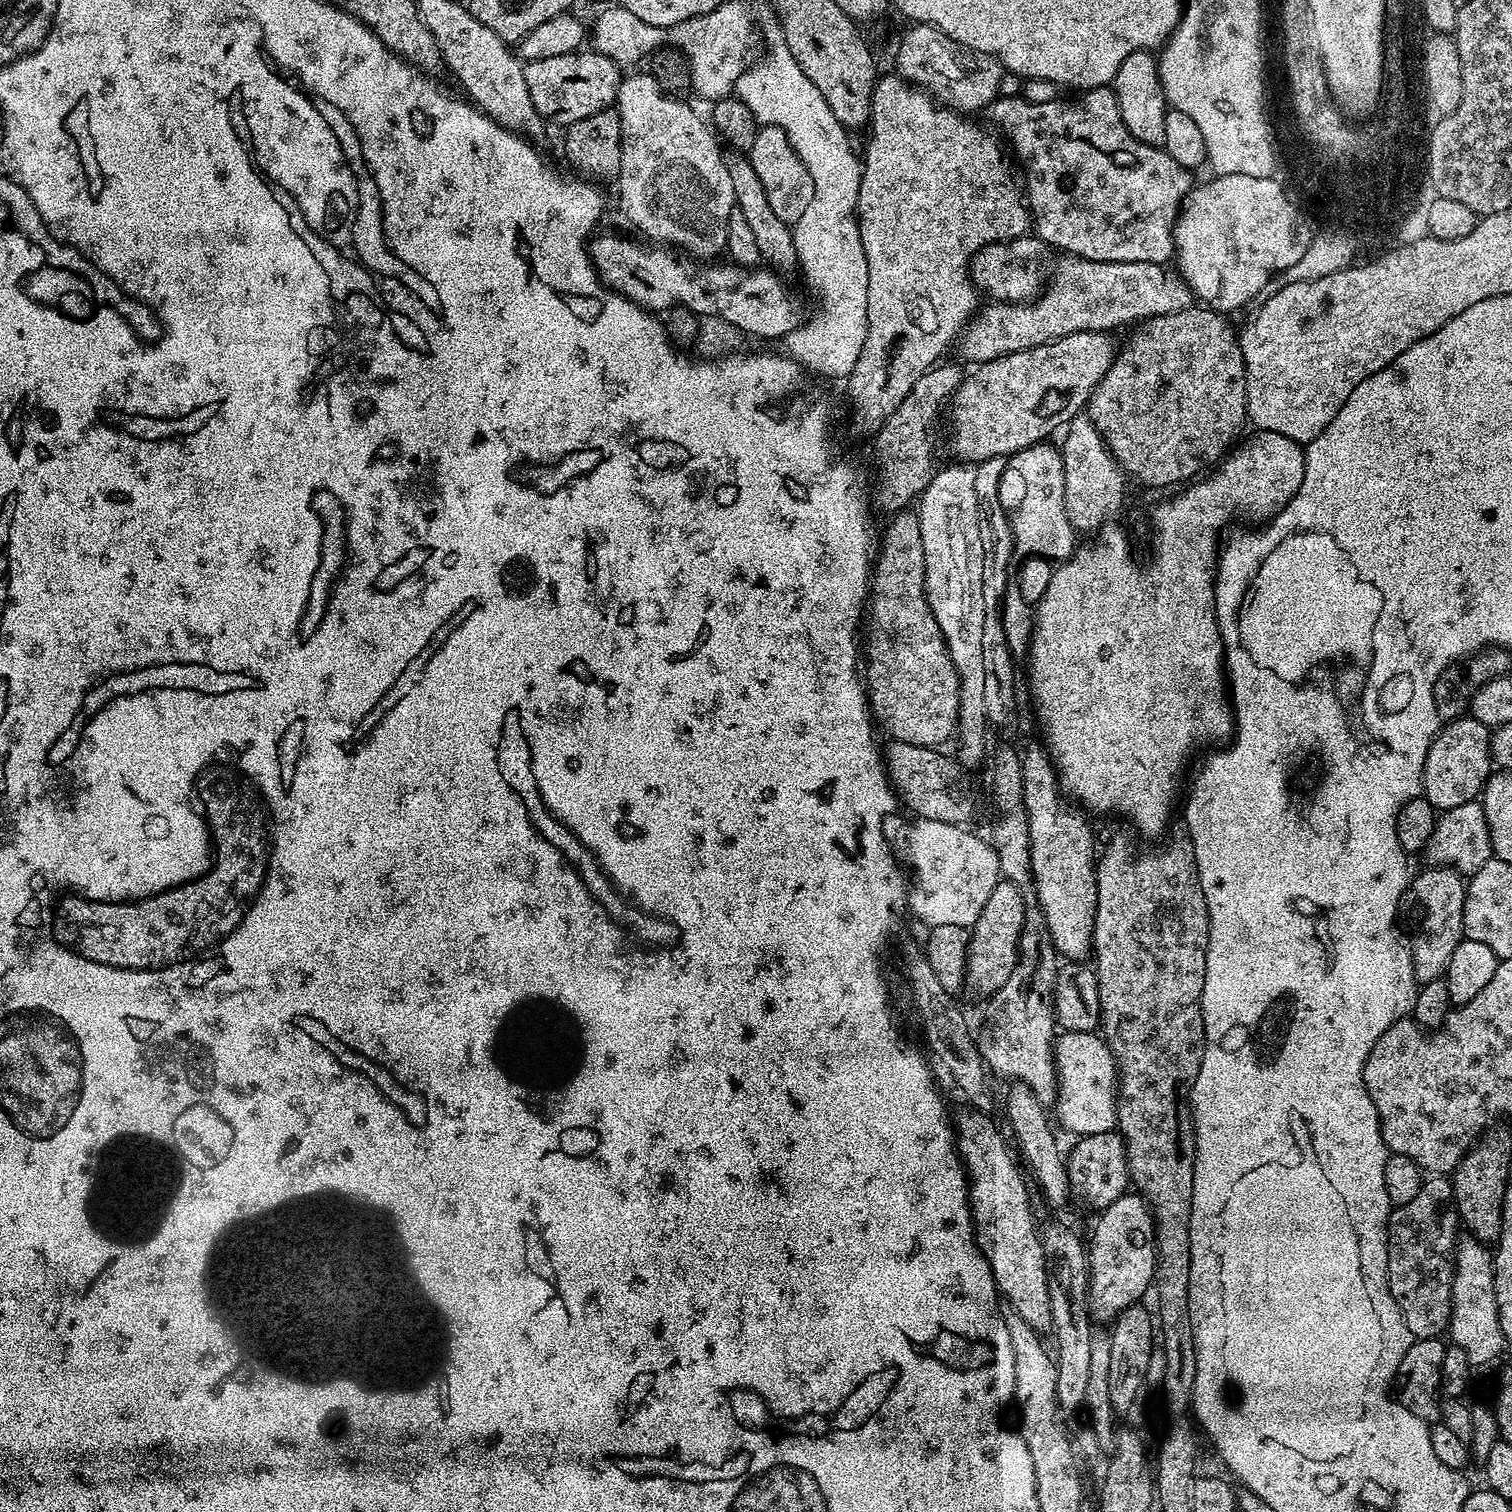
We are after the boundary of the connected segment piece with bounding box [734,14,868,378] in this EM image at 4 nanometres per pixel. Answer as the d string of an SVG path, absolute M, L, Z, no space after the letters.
M768 14L764 20L764 28L762 24L762 44L768 47L768 53L761 58L760 61L753 63L740 77L734 89L735 95L739 96L742 102L746 102L746 106L750 106L750 114L754 114L757 125L771 126L781 128L784 133L790 138L790 146L794 146L794 150L798 154L798 158L802 158L802 162L806 166L806 170L810 170L810 178L814 178L814 202L806 210L806 214L802 214L802 218L798 218L798 222L791 225L792 237L794 238L794 246L796 247L796 262L799 271L804 271L804 276L808 279L810 287L816 291L816 296L820 299L820 309L813 314L812 317L805 319L800 327L795 328L789 336L782 336L778 341L779 351L785 356L792 357L793 360L803 364L805 369L811 370L813 373L821 372L824 376L840 376L847 378L854 370L854 362L858 362L858 354L862 354L862 342L866 342L866 290L868 289L868 267L866 266L866 254L862 246L862 238L860 237L860 227L856 225L856 203L858 202L858 186L860 185L860 169L862 167L861 157L852 149L852 140L849 129L842 126L842 122L838 122L838 118L834 118L834 114L830 111L830 106L826 106L826 98L822 98L822 90L818 90L818 86L814 86L814 82L810 82L810 78L806 78L806 74L802 74L802 66L798 66L798 62L794 58L794 54L790 54L790 50L786 46L786 38L780 29L780 21L775 15Z

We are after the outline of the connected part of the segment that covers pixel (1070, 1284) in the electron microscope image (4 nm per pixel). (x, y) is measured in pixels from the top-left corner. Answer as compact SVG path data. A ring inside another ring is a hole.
M1064 1224L1043 1225L1044 1253L1048 1256L1050 1275L1050 1302L1052 1303L1052 1328L1060 1345L1054 1348L1054 1359L1058 1370L1056 1399L1059 1407L1076 1408L1088 1399L1090 1382L1090 1354L1094 1337L1093 1321L1088 1310L1088 1260L1089 1249Z

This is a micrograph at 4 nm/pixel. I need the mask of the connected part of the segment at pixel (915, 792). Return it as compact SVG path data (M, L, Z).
M901 740L886 748L886 767L889 777L898 789L899 799L921 820L937 820L947 824L967 825L976 812L976 792L968 781L965 765L950 757L944 750L914 746Z

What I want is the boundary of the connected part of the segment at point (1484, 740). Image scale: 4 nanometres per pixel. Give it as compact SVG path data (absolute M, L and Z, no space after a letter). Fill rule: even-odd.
M1465 714L1457 720L1447 721L1434 738L1424 767L1422 794L1441 813L1449 812L1454 806L1462 806L1466 802L1476 800L1483 793L1484 783L1493 772L1490 729L1475 720L1472 715Z

